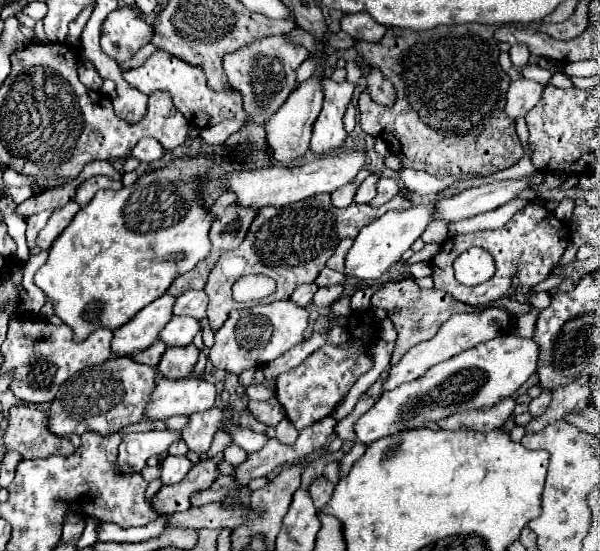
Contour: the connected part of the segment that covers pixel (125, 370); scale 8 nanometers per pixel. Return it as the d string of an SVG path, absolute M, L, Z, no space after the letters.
M118 357L96 367L86 367L68 377L54 397L48 411L48 429L56 437L84 435L88 431L108 437L126 425L146 421L146 407L152 397L156 369L140 365L130 357Z

